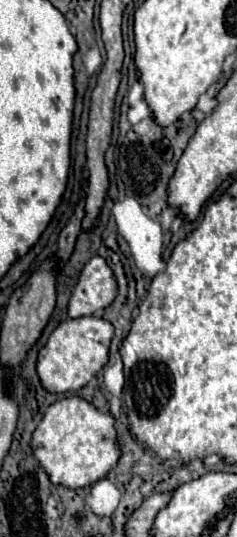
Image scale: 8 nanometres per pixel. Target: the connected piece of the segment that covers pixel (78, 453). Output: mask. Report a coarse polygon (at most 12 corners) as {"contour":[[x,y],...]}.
{"contour":[[80,397],[52,403],[30,447],[68,489],[120,457],[114,419]]}

